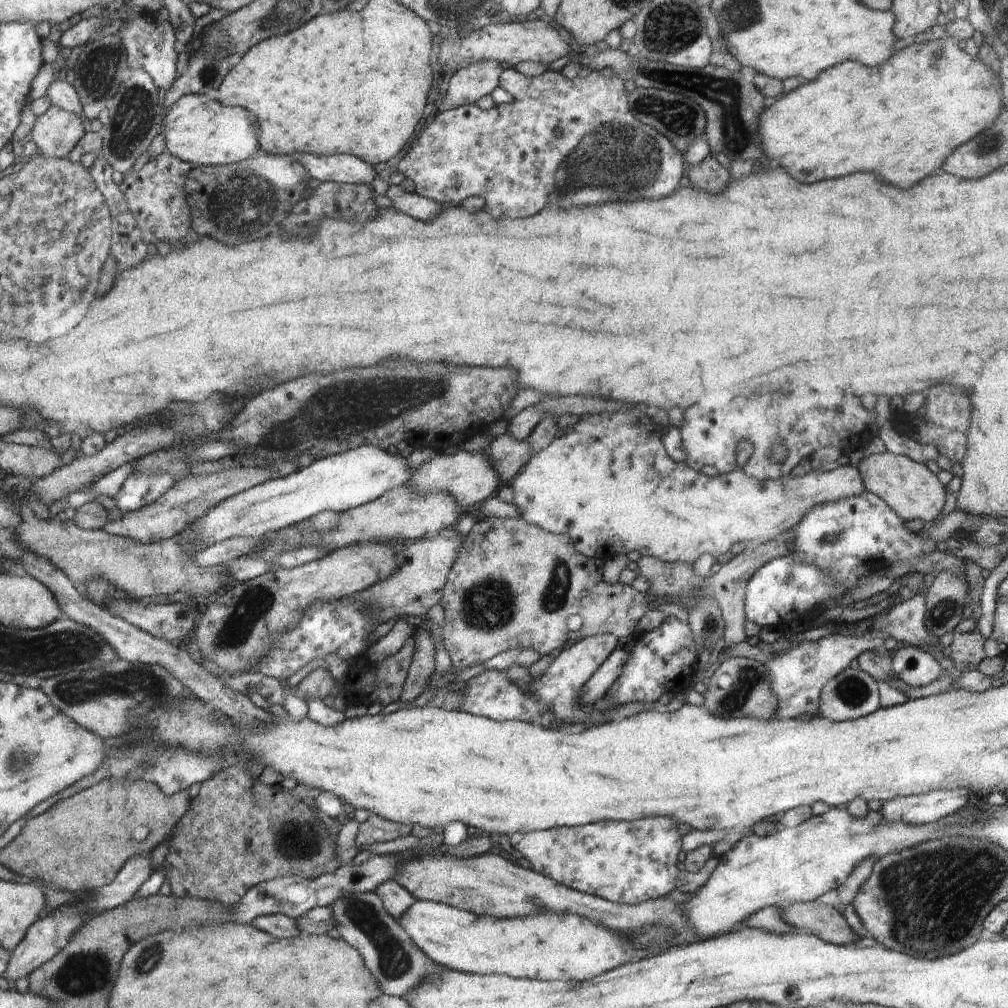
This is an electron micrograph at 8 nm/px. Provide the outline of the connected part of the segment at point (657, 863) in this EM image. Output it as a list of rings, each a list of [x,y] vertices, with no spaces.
[[[656,815],[633,821],[598,821],[598,824],[549,828],[531,833],[515,832],[507,835],[507,840],[530,861],[535,871],[548,875],[556,882],[612,902],[637,905],[659,899],[676,889],[683,837],[676,828],[677,824],[677,820],[669,816]]]

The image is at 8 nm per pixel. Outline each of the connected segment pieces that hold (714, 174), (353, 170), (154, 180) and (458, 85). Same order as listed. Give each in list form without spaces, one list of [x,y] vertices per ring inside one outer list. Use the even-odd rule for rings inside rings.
[[[710,154],[699,165],[687,167],[684,182],[691,183],[695,188],[700,188],[707,193],[718,194],[726,188],[730,178],[726,163]]]
[[[295,154],[298,160],[307,168],[311,178],[320,182],[370,184],[376,178],[370,163],[351,154],[314,156],[313,154]]]
[[[165,148],[156,160],[150,160],[138,172],[132,169],[123,176],[119,185],[128,203],[130,212],[135,216],[141,239],[148,244],[170,241],[172,244],[186,244],[186,234],[190,230],[190,210],[183,191],[183,184],[191,164],[174,158]]]
[[[480,60],[458,69],[448,82],[446,95],[441,103],[443,110],[474,105],[482,96],[490,94],[498,86],[500,74],[503,74],[502,66],[495,60]]]

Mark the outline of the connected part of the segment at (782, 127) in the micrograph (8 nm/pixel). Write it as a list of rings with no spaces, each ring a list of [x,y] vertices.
[[[952,38],[935,39],[925,43],[913,43],[907,47],[895,52],[885,63],[879,64],[877,67],[866,66],[858,61],[844,61],[839,65],[831,66],[830,69],[819,74],[814,81],[806,82],[800,87],[795,88],[788,94],[784,94],[783,98],[776,100],[770,107],[766,107],[759,118],[761,126],[761,147],[765,154],[765,160],[770,156],[770,160],[778,158],[780,166],[784,166],[786,170],[792,170],[792,174],[796,174],[796,178],[800,178],[800,182],[820,182],[826,178],[838,178],[838,176],[846,176],[852,172],[874,172],[880,174],[880,178],[888,178],[888,182],[892,182],[892,186],[904,186],[910,188],[914,184],[918,184],[922,178],[926,178],[928,174],[932,174],[934,170],[938,170],[944,160],[958,148],[962,147],[971,139],[975,139],[982,135],[987,129],[990,129],[1000,118],[1003,112],[1003,94],[996,91],[994,87],[995,72],[984,61],[978,58],[978,54],[973,57],[958,45],[958,40]]]

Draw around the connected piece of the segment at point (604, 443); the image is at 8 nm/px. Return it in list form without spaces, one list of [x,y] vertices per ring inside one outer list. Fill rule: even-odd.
[[[630,406],[623,411],[614,411],[609,413],[600,411],[598,414],[582,415],[579,421],[568,431],[560,432],[558,436],[546,447],[543,448],[537,455],[530,457],[530,460],[522,466],[522,470],[517,476],[511,480],[510,486],[513,488],[513,504],[521,511],[524,520],[529,523],[534,523],[536,526],[543,527],[545,531],[556,535],[566,535],[571,538],[574,545],[588,557],[601,557],[607,560],[616,555],[626,555],[631,550],[659,558],[663,561],[679,562],[693,565],[704,552],[711,554],[716,558],[720,554],[726,554],[731,551],[732,546],[736,542],[746,541],[750,543],[762,544],[774,540],[779,534],[788,532],[794,525],[797,525],[811,508],[816,505],[839,501],[841,498],[854,496],[866,491],[866,484],[863,482],[863,477],[856,467],[850,464],[835,468],[831,471],[823,471],[812,469],[810,472],[802,475],[787,475],[776,480],[765,480],[749,477],[742,469],[734,469],[732,472],[720,473],[716,477],[708,477],[701,471],[693,469],[686,463],[674,462],[668,454],[664,454],[664,444],[662,444],[662,428],[654,426],[654,423],[646,422],[646,414],[644,408],[636,408]],[[630,438],[632,438],[632,474],[630,474]]]

